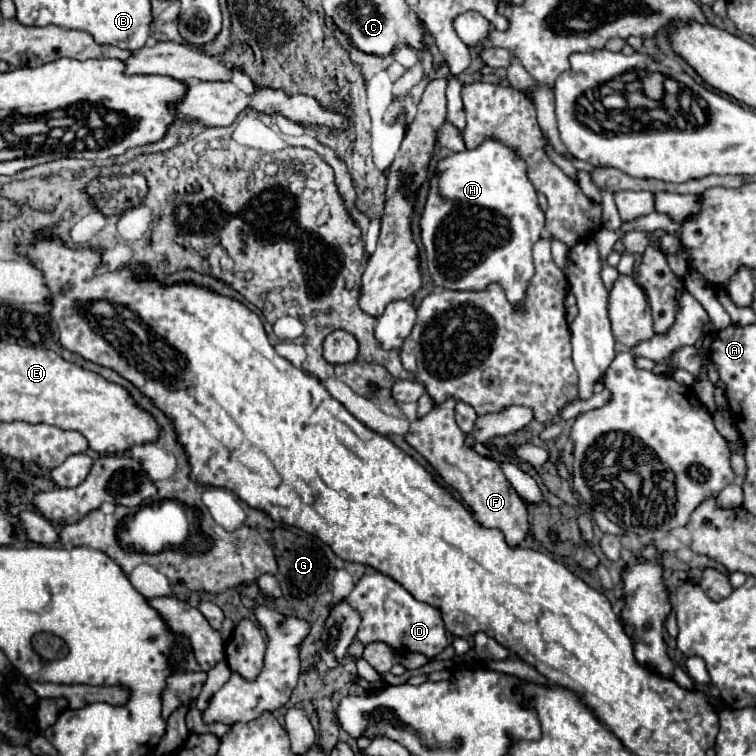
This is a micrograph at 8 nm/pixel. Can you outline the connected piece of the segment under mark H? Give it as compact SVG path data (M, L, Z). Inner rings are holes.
M487 138L473 150L441 158L437 168L445 168L437 174L437 192L443 202L425 202L419 216L421 242L433 284L457 292L483 292L489 284L499 284L507 300L513 306L519 306L525 298L529 280L533 278L531 248L541 238L545 226L545 212L541 210L537 190L527 176L525 160L503 142Z

